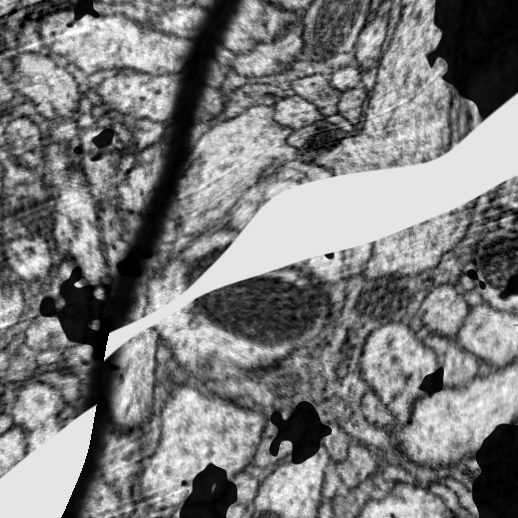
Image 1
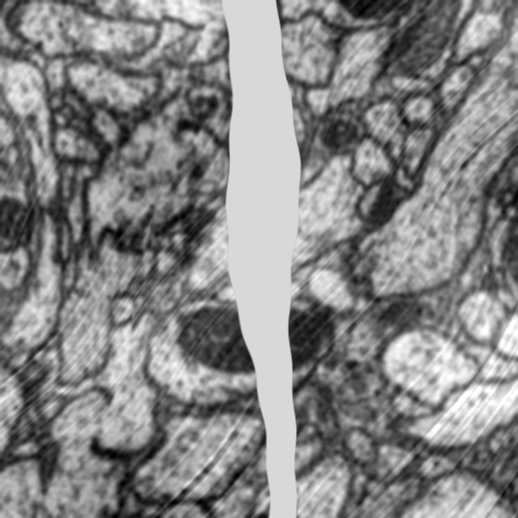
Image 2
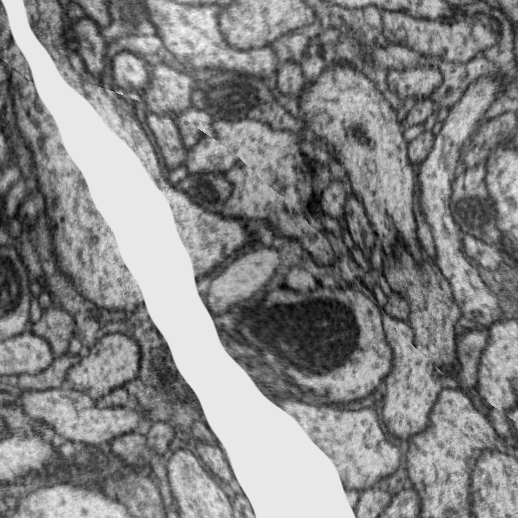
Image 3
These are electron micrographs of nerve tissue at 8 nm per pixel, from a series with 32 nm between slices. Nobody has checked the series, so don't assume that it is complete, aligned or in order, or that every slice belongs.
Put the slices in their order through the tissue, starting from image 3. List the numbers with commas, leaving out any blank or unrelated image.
3, 2, 1

